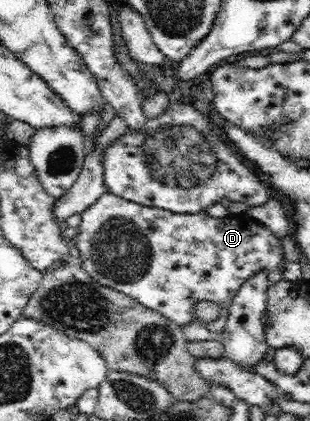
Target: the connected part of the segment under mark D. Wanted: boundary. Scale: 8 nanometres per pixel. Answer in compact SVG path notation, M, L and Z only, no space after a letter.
M109 190L81 213L78 229L73 240L80 252L82 268L99 284L125 293L179 326L188 325L190 320L198 318L194 311L196 302L212 300L221 309L219 318L207 325L214 337L219 337L224 330L229 307L244 281L262 269L269 272L280 267L284 259L282 240L274 236L266 224L248 214L214 218L206 210L198 213L174 213L128 201Z

